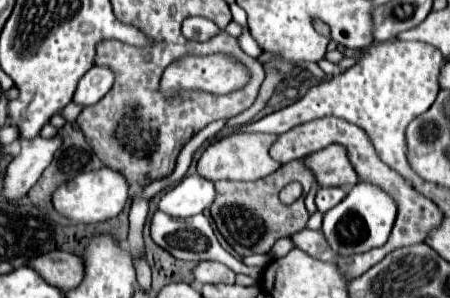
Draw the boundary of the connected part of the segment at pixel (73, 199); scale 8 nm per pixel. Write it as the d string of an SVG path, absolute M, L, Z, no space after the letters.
M101 167L99 171L81 173L69 181L65 181L63 185L59 185L55 189L55 193L51 195L51 201L53 201L55 211L59 215L71 219L73 223L99 223L99 221L117 217L121 213L121 209L125 207L127 197L129 197L127 181L119 173L115 173L107 167Z

